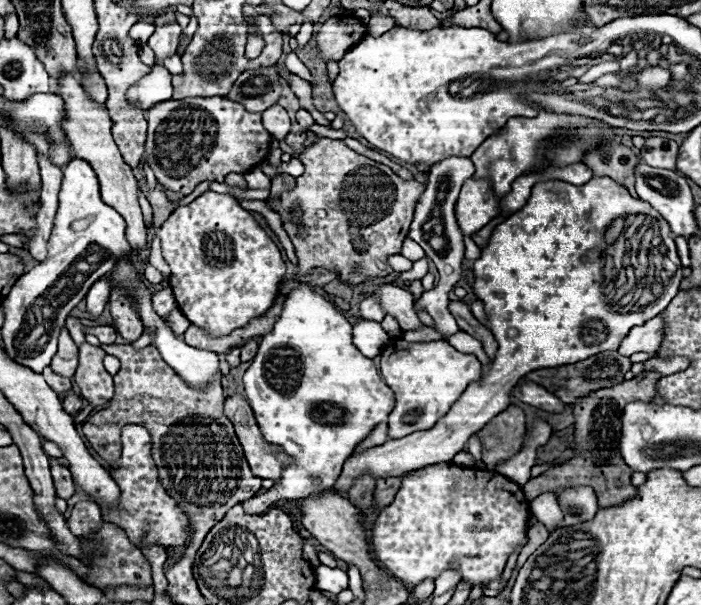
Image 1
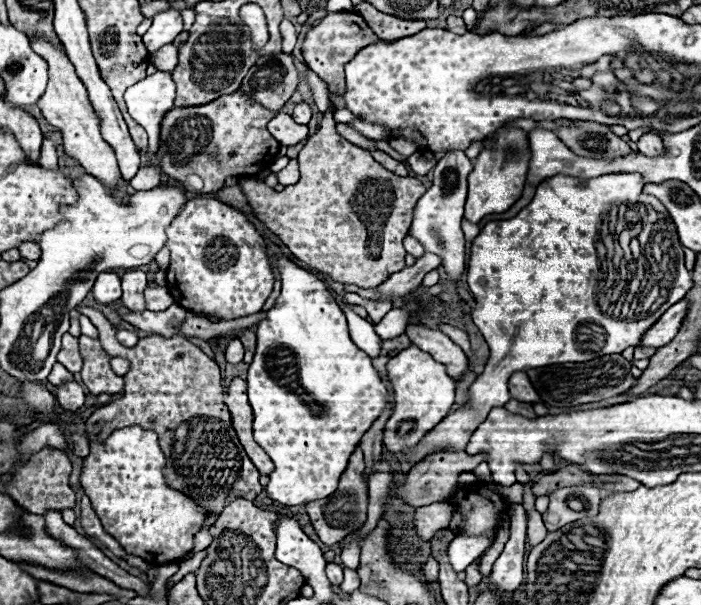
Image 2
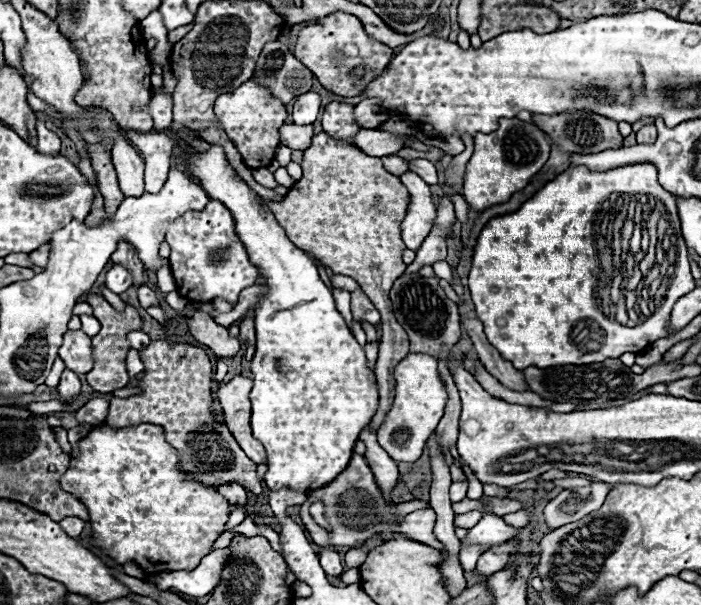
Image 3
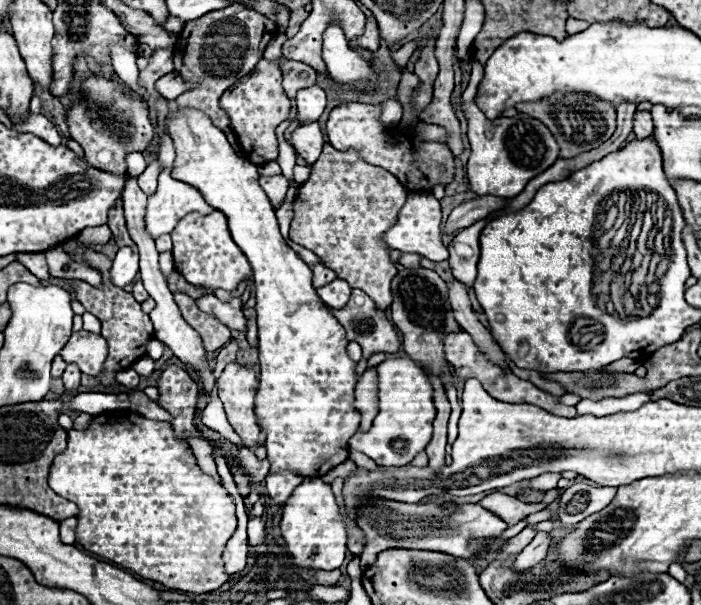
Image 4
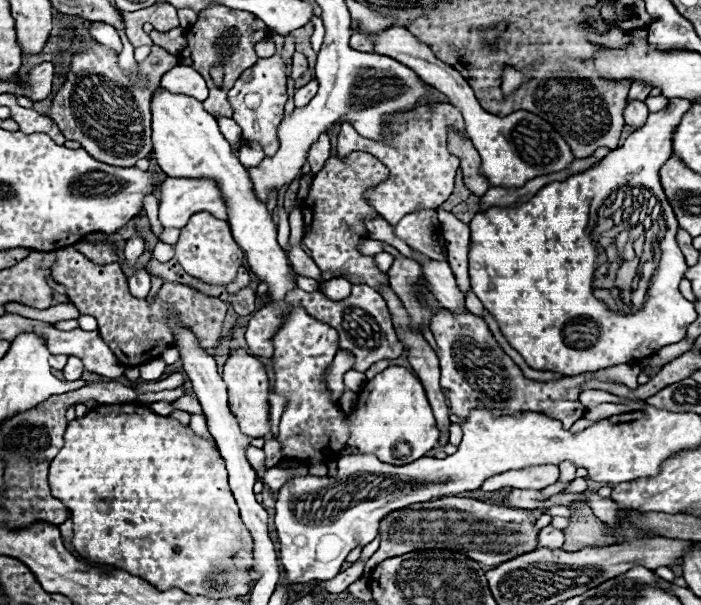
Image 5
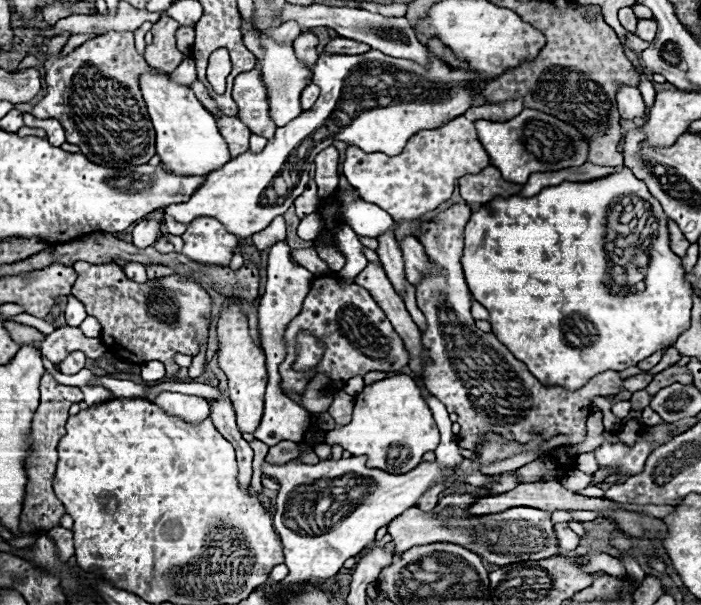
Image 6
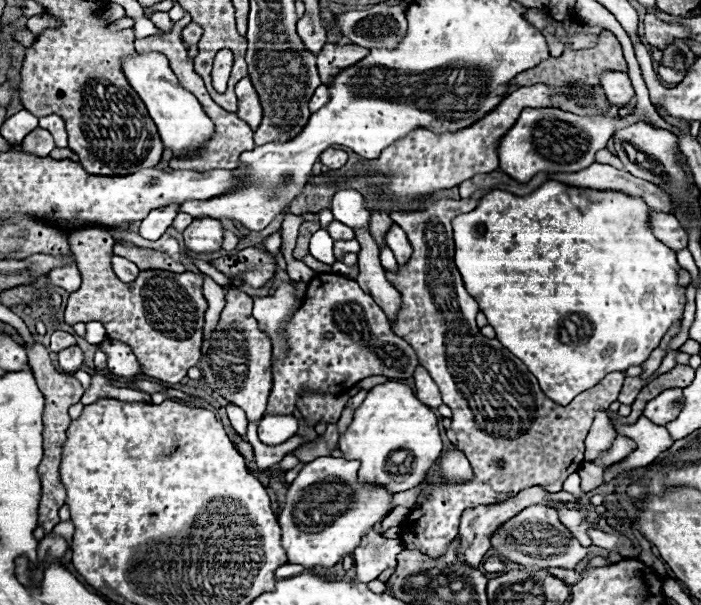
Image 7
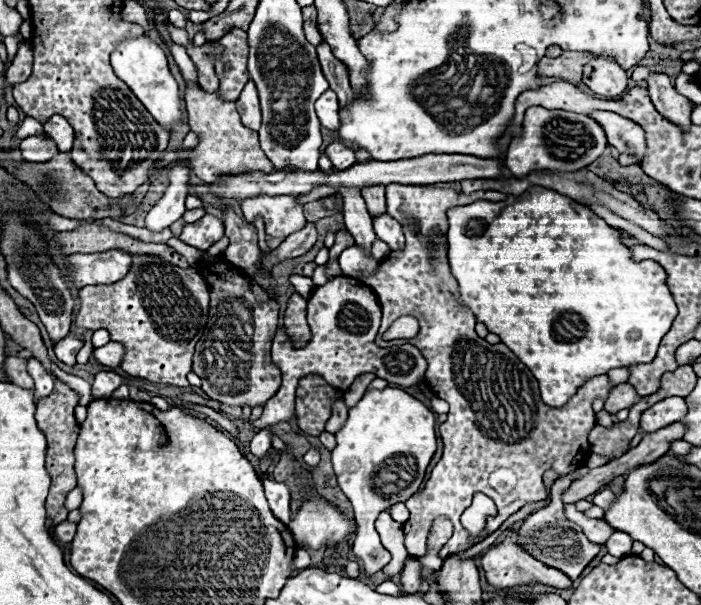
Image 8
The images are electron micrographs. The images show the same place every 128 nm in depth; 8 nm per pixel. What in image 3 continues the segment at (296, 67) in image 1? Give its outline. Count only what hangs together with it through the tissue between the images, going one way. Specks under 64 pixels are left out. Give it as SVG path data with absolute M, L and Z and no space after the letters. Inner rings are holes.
M342 102L326 104L322 112L322 128L332 136L338 136L338 140L350 140L350 144L354 144L354 134L360 130L360 126L352 116L352 108L352 104Z

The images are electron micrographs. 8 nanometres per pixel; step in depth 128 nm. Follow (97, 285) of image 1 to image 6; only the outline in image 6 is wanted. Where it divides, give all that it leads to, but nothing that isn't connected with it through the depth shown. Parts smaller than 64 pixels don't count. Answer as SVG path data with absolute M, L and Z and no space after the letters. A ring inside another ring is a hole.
M140 220L132 230L132 244L136 248L148 248L156 242L160 232L160 220Z

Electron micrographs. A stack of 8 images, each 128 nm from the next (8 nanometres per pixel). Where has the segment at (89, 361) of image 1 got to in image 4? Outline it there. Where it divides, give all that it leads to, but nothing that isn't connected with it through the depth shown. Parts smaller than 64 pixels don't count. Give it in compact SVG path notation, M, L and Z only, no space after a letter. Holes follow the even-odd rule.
M86 252L86 260L88 260L90 268L96 268L96 270L102 272L102 278L104 278L102 288L94 288L90 284L82 282L82 280L64 280L64 282L76 292L76 300L82 302L82 306L102 322L102 336L108 342L108 358L104 362L102 374L98 374L96 378L100 380L100 384L104 388L110 388L110 386L116 384L116 374L120 370L130 368L140 356L146 354L144 350L138 350L138 348L142 348L154 336L154 328L152 328L152 322L150 322L148 314L144 314L140 310L140 304L134 300L134 296L124 292L122 288L114 288L114 284L110 284L108 272L110 272L112 260L108 260L100 252Z

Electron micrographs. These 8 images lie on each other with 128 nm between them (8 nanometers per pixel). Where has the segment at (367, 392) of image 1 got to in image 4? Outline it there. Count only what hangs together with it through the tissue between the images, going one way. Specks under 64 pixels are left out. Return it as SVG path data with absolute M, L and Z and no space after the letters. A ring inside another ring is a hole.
M170 104L174 110L172 118L166 118L168 134L176 146L176 160L172 176L198 188L204 200L226 214L228 226L234 242L246 254L254 270L256 286L256 320L258 320L258 360L260 360L260 386L256 392L256 418L266 434L266 450L270 472L292 472L304 478L320 478L346 462L348 458L348 440L358 432L362 414L354 408L354 386L356 386L356 366L348 356L348 340L344 326L328 310L328 306L318 296L312 284L310 266L286 244L280 234L274 208L258 184L258 168L246 158L238 156L228 144L226 136L214 128L208 116L202 112L192 112L192 108L178 110L176 104Z

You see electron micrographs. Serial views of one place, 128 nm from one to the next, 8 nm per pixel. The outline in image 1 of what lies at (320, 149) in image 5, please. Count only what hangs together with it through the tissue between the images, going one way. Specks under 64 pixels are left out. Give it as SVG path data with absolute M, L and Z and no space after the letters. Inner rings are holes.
M272 104L270 108L266 108L262 112L262 122L264 128L278 140L284 140L286 134L290 132L290 118L280 104Z

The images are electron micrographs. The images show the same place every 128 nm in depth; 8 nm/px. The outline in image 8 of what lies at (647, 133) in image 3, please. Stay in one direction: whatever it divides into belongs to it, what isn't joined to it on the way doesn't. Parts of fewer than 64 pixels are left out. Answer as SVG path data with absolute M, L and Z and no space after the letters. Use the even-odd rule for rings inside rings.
M604 58L590 60L590 64L584 68L584 84L602 98L622 96L626 92L626 82L626 70Z

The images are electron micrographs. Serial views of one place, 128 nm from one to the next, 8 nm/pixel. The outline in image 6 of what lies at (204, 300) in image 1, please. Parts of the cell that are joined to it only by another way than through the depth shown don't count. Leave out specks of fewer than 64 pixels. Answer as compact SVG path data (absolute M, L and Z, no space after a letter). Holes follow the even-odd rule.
M210 216L194 218L182 234L182 240L184 248L180 254L208 266L230 266L234 248L238 248L238 238Z

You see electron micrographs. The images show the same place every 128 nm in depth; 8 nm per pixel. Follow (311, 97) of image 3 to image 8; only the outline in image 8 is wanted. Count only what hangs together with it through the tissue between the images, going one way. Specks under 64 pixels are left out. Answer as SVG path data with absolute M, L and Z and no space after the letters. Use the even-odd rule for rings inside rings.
M326 90L318 100L316 100L316 114L320 118L320 124L324 128L338 128L338 98L332 90Z

